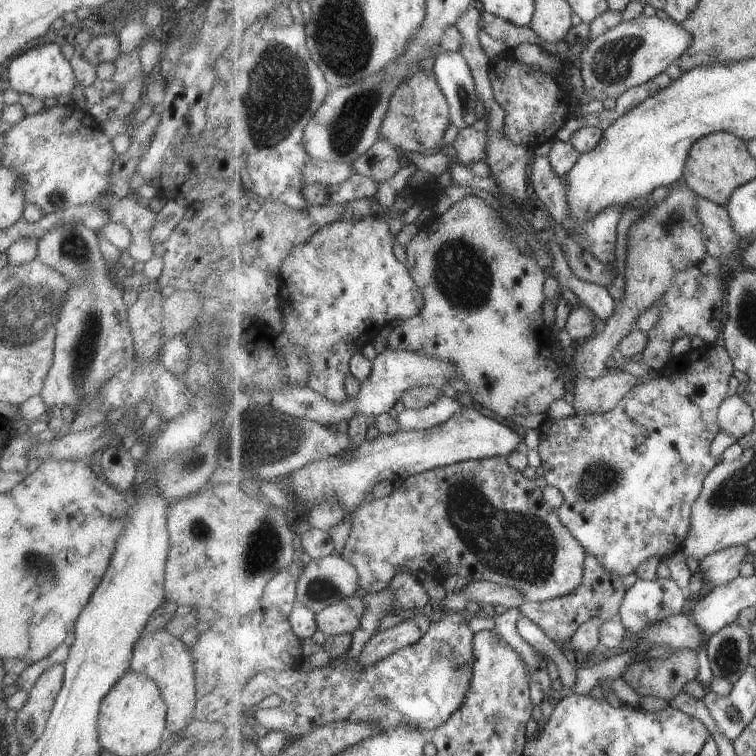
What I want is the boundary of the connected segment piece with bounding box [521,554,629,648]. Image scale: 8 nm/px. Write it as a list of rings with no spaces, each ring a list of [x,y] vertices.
[[[588,554],[584,584],[580,586],[580,589],[572,594],[546,602],[525,602],[521,610],[524,616],[530,617],[536,624],[539,624],[550,638],[567,648],[580,627],[588,620],[602,618],[602,620],[609,621],[620,615],[629,591],[626,589],[627,586],[624,585],[623,579],[618,574],[608,572],[604,568],[604,564],[600,562],[600,558],[596,558],[594,554]]]

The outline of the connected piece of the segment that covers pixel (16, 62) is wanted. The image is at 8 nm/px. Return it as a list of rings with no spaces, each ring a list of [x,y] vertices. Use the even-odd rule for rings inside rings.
[[[56,42],[45,43],[11,59],[10,65],[7,66],[10,87],[20,94],[30,94],[30,96],[58,97],[62,94],[72,97],[79,84],[71,62],[64,57],[60,48],[61,45]]]

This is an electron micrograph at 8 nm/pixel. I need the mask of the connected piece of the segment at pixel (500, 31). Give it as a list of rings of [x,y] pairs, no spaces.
[[[483,11],[483,28],[490,37],[502,40],[507,49],[511,50],[522,43],[541,44],[538,34],[529,26],[516,26],[510,21]]]

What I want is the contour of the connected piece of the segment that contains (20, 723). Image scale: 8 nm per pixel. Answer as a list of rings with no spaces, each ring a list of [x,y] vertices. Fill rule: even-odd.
[[[57,664],[47,668],[28,692],[26,704],[18,710],[16,734],[20,741],[22,755],[26,754],[36,744],[36,740],[44,734],[63,680],[63,665]]]

